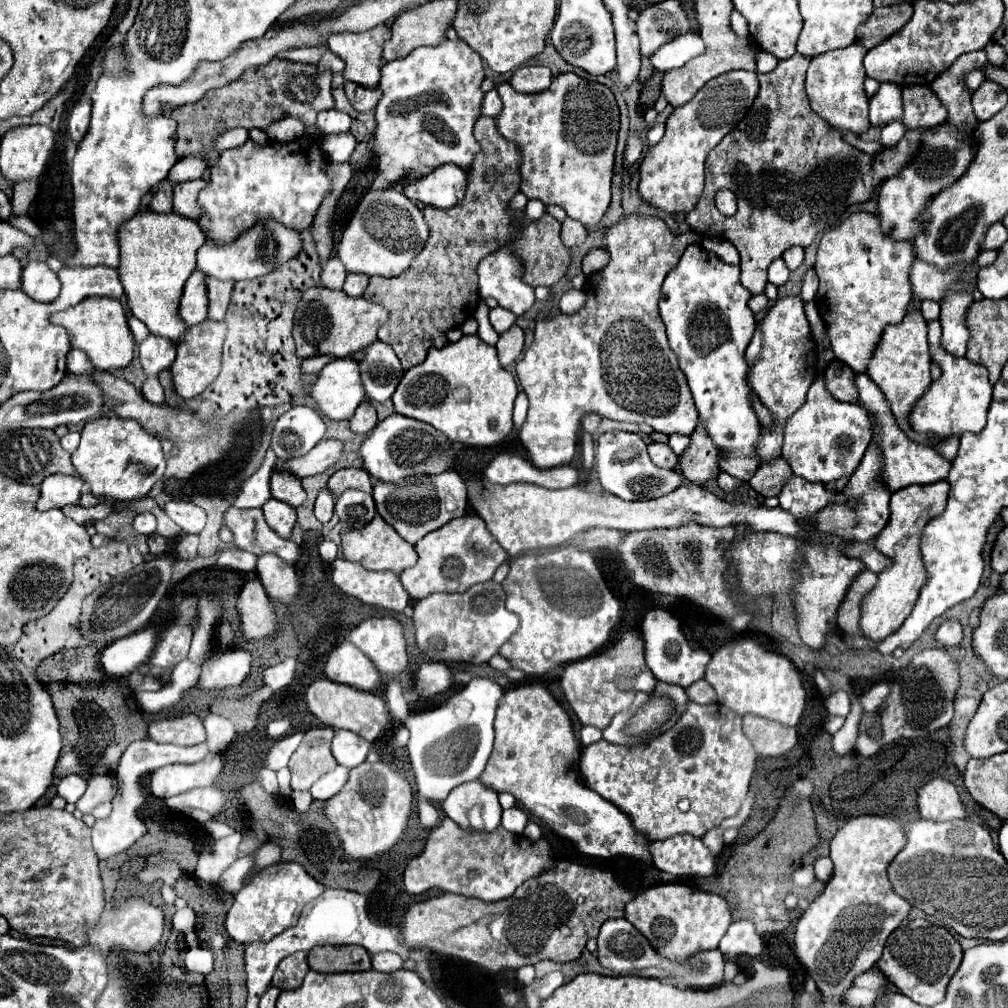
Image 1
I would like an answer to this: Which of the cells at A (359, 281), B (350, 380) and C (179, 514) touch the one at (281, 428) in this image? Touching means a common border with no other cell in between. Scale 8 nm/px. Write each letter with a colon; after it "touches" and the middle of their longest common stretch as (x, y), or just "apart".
A: apart
B: touches (318, 410)
C: apart

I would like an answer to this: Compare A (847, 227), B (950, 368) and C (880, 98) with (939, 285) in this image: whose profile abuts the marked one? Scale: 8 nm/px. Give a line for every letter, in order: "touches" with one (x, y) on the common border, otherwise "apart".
A: touches (908, 277)
B: apart
C: apart

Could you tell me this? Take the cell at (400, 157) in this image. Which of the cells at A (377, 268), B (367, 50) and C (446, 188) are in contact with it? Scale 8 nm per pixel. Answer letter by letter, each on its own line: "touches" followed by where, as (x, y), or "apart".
A: touches (385, 187)
B: touches (380, 74)
C: touches (434, 170)

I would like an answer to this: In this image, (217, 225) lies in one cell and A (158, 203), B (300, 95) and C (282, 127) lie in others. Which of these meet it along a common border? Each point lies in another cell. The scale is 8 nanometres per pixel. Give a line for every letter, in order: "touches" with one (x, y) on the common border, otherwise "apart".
A: apart
B: touches (312, 137)
C: touches (287, 141)

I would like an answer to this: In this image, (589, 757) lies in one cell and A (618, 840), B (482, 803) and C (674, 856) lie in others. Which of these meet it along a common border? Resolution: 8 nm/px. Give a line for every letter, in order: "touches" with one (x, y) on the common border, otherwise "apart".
A: touches (609, 801)
B: apart
C: touches (678, 833)

